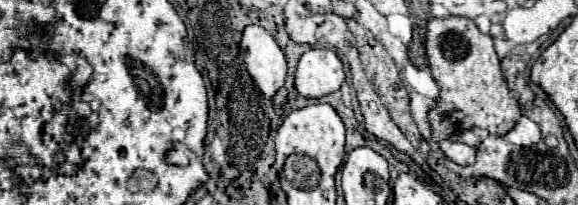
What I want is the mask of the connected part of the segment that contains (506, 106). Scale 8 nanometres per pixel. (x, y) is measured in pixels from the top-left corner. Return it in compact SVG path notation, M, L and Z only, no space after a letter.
M464 16L430 18L426 30L426 58L440 88L436 106L428 112L432 138L442 144L450 136L474 126L498 136L510 132L522 116L522 110L506 86L492 36L482 34L478 26Z

